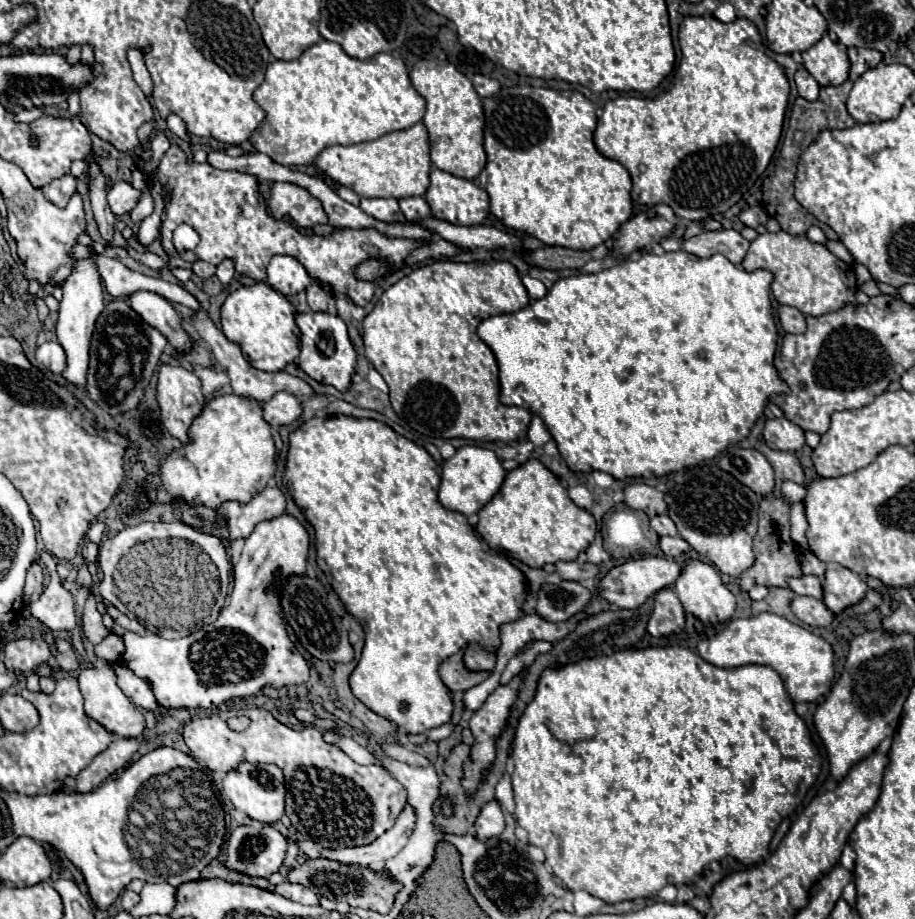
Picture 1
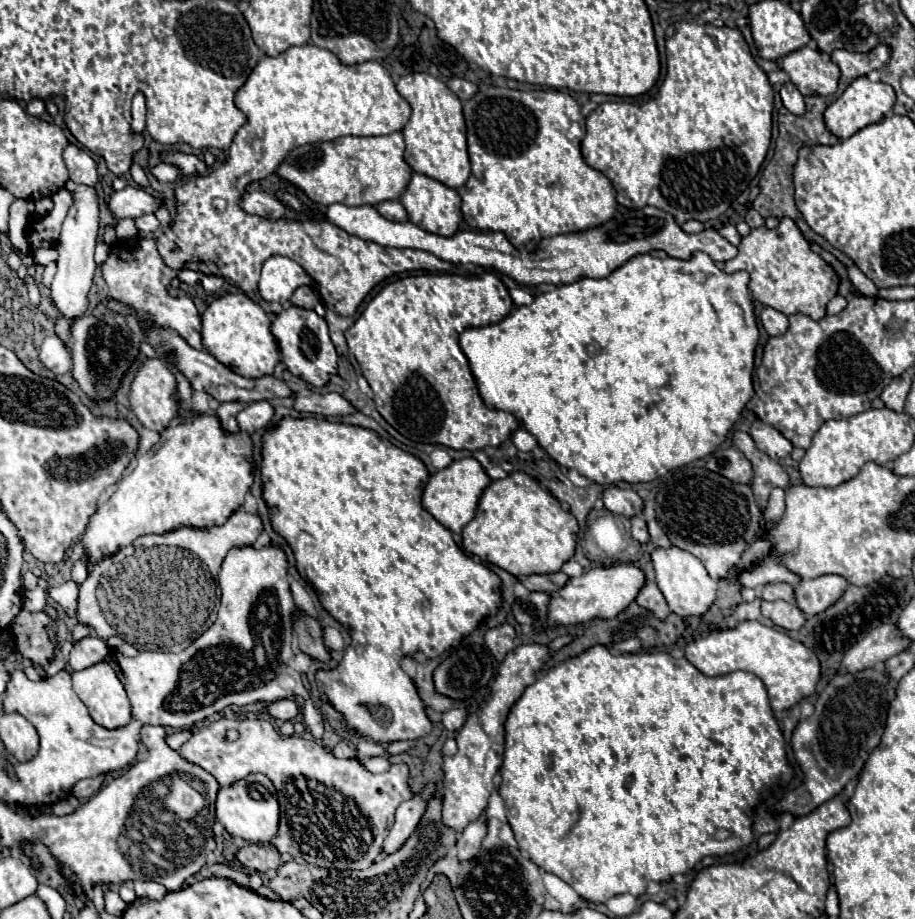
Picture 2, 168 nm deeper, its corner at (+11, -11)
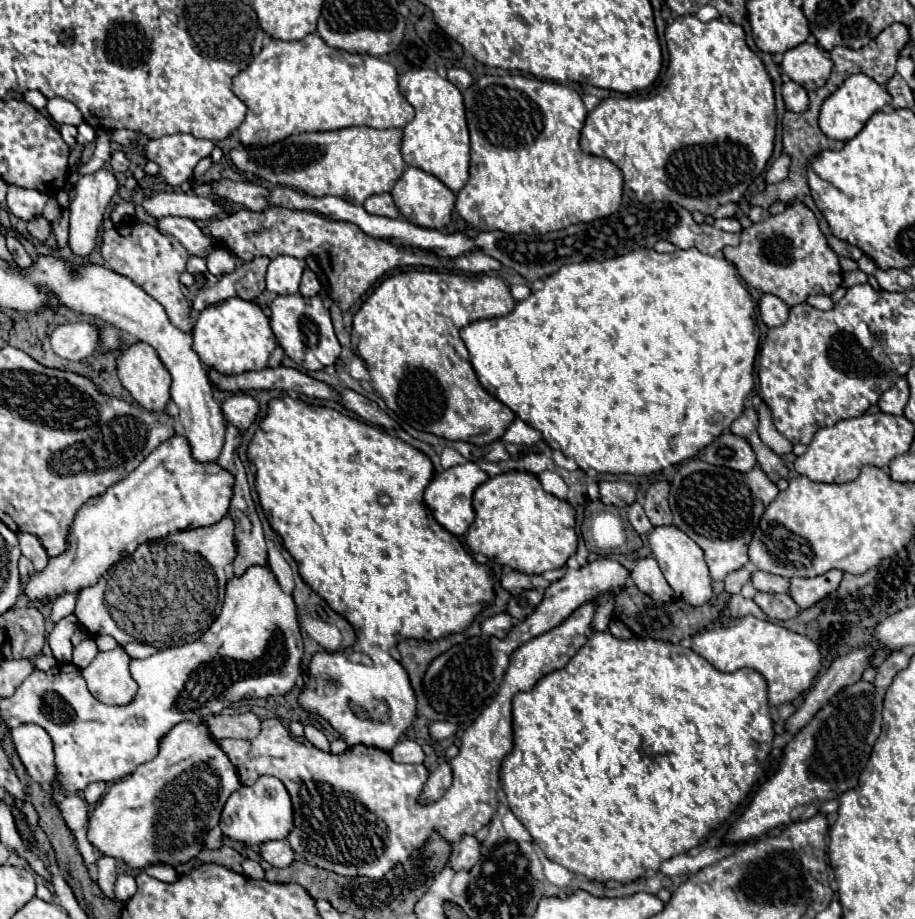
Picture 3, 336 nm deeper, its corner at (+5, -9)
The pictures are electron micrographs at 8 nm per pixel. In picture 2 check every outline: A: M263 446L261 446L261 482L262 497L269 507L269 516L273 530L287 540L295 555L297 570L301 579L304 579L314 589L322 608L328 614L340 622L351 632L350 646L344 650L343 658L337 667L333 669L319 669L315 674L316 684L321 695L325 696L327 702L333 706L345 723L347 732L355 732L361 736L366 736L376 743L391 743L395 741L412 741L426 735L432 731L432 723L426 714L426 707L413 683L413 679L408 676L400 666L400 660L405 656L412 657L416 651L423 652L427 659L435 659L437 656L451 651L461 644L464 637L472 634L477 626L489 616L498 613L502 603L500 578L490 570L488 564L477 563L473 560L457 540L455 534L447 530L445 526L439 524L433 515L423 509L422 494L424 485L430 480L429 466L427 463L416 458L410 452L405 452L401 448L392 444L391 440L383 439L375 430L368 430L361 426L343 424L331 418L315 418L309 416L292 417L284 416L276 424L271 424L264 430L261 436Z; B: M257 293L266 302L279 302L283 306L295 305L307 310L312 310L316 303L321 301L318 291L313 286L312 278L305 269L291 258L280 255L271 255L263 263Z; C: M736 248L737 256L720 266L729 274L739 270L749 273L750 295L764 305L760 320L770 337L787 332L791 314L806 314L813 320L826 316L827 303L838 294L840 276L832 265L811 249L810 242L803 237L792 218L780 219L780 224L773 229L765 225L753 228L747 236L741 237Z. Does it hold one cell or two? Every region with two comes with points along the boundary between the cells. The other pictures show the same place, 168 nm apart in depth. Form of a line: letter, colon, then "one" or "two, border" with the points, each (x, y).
A: one
B: two, border (312, 285), (301, 285), (290, 297), (289, 304)
C: two, border (764, 306), (774, 307), (787, 317)

